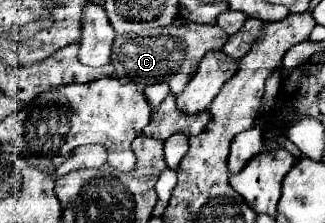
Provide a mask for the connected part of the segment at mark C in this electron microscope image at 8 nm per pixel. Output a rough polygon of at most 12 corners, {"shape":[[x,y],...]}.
{"shape":[[179,16],[157,36],[117,36],[111,64],[139,88],[181,94],[229,36]]}

